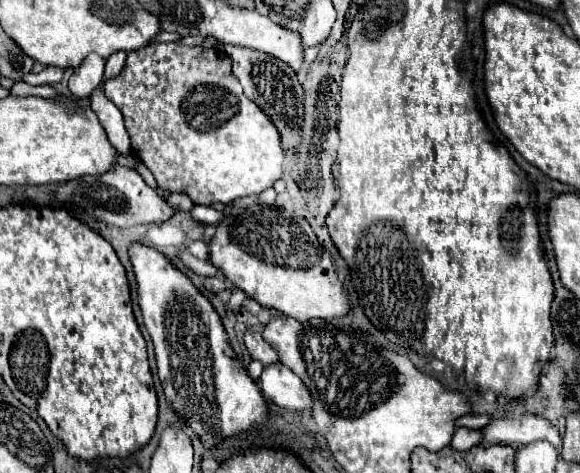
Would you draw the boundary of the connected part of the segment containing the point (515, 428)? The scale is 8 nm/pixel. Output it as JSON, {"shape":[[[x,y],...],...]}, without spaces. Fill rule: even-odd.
{"shape":[[[523,415],[515,419],[497,419],[481,429],[481,443],[527,444],[547,440],[561,451],[561,437],[555,425],[537,415]]]}

